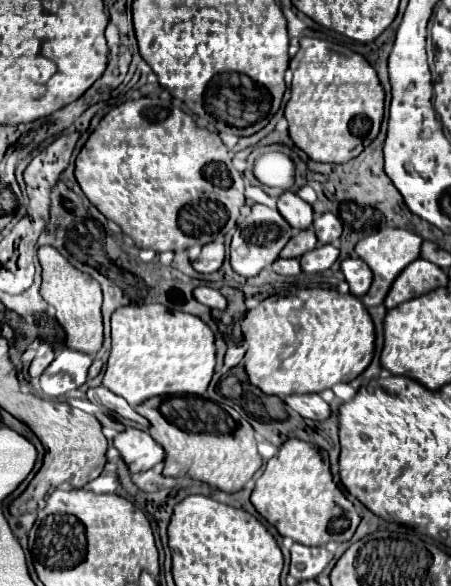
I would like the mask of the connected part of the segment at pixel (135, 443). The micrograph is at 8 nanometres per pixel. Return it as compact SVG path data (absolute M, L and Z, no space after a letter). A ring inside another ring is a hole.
M126 428L114 438L114 446L120 450L130 472L144 472L164 460L164 448L148 434L138 428Z

